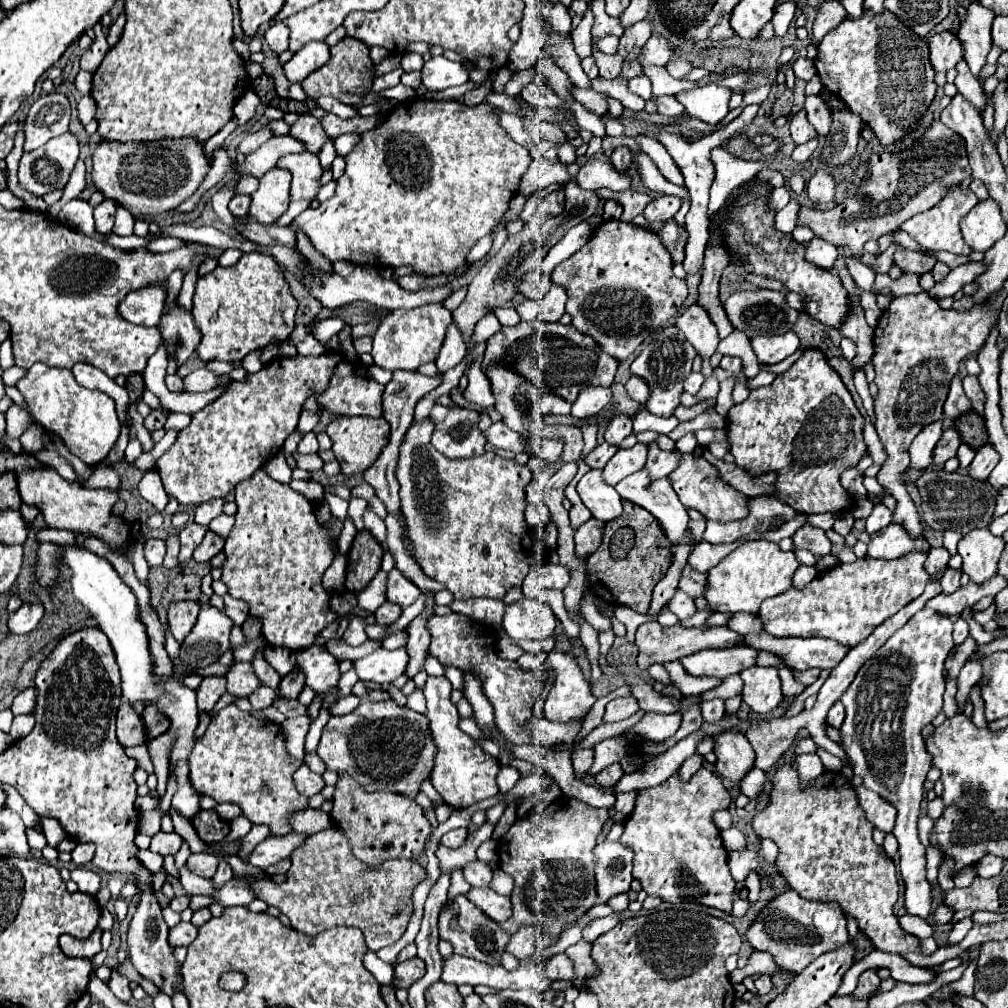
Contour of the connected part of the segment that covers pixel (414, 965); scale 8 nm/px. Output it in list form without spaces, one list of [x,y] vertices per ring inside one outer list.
[[[411,958],[405,962],[395,964],[395,988],[409,988],[413,982],[417,982],[419,978],[423,978],[425,974],[425,962],[421,958]]]

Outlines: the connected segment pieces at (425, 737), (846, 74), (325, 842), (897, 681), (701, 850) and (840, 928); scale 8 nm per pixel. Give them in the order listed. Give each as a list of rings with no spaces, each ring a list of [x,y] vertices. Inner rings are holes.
[[[389,698],[385,702],[363,702],[357,710],[345,716],[331,716],[331,720],[323,728],[317,754],[329,770],[351,776],[367,792],[399,792],[413,798],[421,792],[421,784],[431,778],[437,746],[433,742],[433,732],[429,730],[429,718],[425,714],[399,706]]]
[[[865,10],[863,16],[857,20],[845,18],[839,28],[823,36],[817,50],[819,54],[815,58],[815,68],[821,76],[823,86],[839,100],[843,100],[847,108],[853,110],[853,114],[861,116],[863,124],[875,132],[881,146],[885,148],[893,146],[895,142],[903,140],[909,132],[913,132],[935,98],[937,84],[935,70],[929,60],[927,42],[913,34],[913,30],[909,30],[903,22],[895,18],[895,14],[889,14],[887,10],[883,14],[873,14],[871,10]]]
[[[327,828],[323,832],[311,834],[305,838],[301,846],[297,846],[291,854],[293,866],[287,872],[287,880],[283,884],[275,884],[273,880],[255,880],[257,882],[257,898],[265,900],[269,906],[279,908],[289,920],[291,926],[303,934],[315,936],[323,930],[335,928],[335,926],[357,926],[365,932],[365,940],[371,952],[377,952],[389,944],[395,944],[407,928],[407,922],[413,912],[411,894],[413,888],[427,876],[425,868],[421,868],[417,862],[405,862],[405,860],[389,860],[377,868],[365,866],[363,862],[357,862],[353,858],[349,844],[345,842],[345,836],[337,828]]]
[[[923,608],[919,610],[897,634],[893,634],[875,654],[873,658],[859,668],[855,680],[849,684],[841,702],[847,710],[845,722],[839,728],[841,748],[849,756],[853,764],[853,774],[861,778],[863,786],[877,792],[881,798],[891,802],[897,808],[897,824],[895,838],[899,842],[899,870],[905,882],[905,908],[909,914],[927,918],[931,914],[931,884],[925,876],[925,848],[917,838],[917,814],[923,798],[923,782],[931,768],[931,754],[925,750],[925,740],[921,730],[935,720],[935,716],[943,710],[943,692],[945,692],[945,660],[955,646],[953,642],[953,622],[949,616],[939,614],[935,610]]]
[[[699,768],[687,782],[679,778],[677,770],[673,776],[669,776],[663,784],[657,784],[655,788],[637,790],[635,808],[625,820],[625,830],[619,842],[633,850],[633,878],[641,882],[643,890],[649,896],[661,896],[669,904],[673,904],[673,900],[691,898],[699,904],[731,912],[735,880],[727,866],[727,850],[723,846],[717,826],[713,824],[713,814],[717,810],[727,810],[731,802],[733,800],[721,780],[707,768]]]
[[[785,890],[757,914],[753,924],[747,928],[745,938],[755,950],[769,952],[781,968],[799,974],[817,956],[845,944],[849,934],[845,928],[845,912],[837,902],[809,902],[795,890]]]

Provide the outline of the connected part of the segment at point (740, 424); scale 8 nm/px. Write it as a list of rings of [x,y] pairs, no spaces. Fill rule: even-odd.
[[[805,348],[801,358],[783,374],[779,374],[773,384],[761,386],[749,394],[741,404],[731,406],[727,414],[727,440],[729,450],[735,456],[735,464],[753,476],[773,472],[777,476],[773,498],[791,506],[803,514],[847,514],[853,508],[853,496],[841,486],[841,474],[855,468],[861,458],[867,456],[867,446],[863,442],[865,420],[857,410],[847,386],[841,376],[829,366],[827,356],[819,348]]]

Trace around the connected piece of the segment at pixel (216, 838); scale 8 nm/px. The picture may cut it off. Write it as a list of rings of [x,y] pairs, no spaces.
[[[201,810],[201,814],[197,814],[197,822],[193,824],[199,838],[203,842],[221,842],[229,830],[231,830],[231,822],[223,820],[215,810]]]

